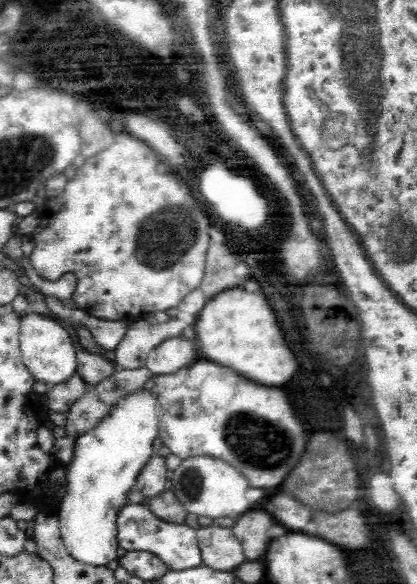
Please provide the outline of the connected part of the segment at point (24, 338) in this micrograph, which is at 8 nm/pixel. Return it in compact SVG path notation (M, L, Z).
M28 313L26 316L22 316L19 343L21 359L26 365L26 369L36 382L42 382L48 388L67 382L77 372L76 338L71 329L64 324L58 323L51 317L41 315L40 313Z

